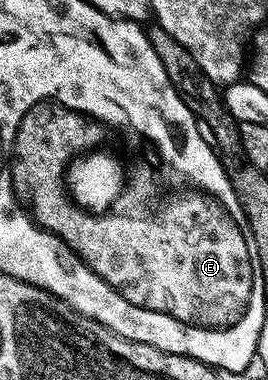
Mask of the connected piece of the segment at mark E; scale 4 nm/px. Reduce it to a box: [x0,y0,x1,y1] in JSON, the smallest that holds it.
[16,105,252,328]

